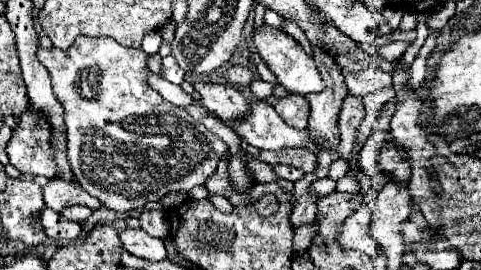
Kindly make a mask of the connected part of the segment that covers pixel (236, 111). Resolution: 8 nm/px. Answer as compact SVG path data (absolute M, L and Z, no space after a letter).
M193 83L193 87L201 95L203 107L217 113L225 123L249 113L249 101L231 85Z

